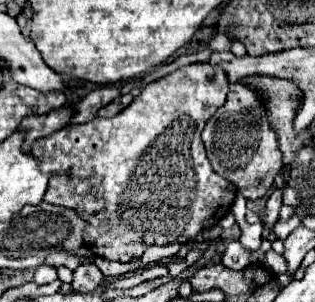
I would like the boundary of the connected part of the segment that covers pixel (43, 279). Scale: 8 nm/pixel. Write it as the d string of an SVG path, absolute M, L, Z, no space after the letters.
M40 266L34 274L34 282L36 284L48 284L48 282L54 282L58 278L56 274L56 268L50 268L50 266Z

